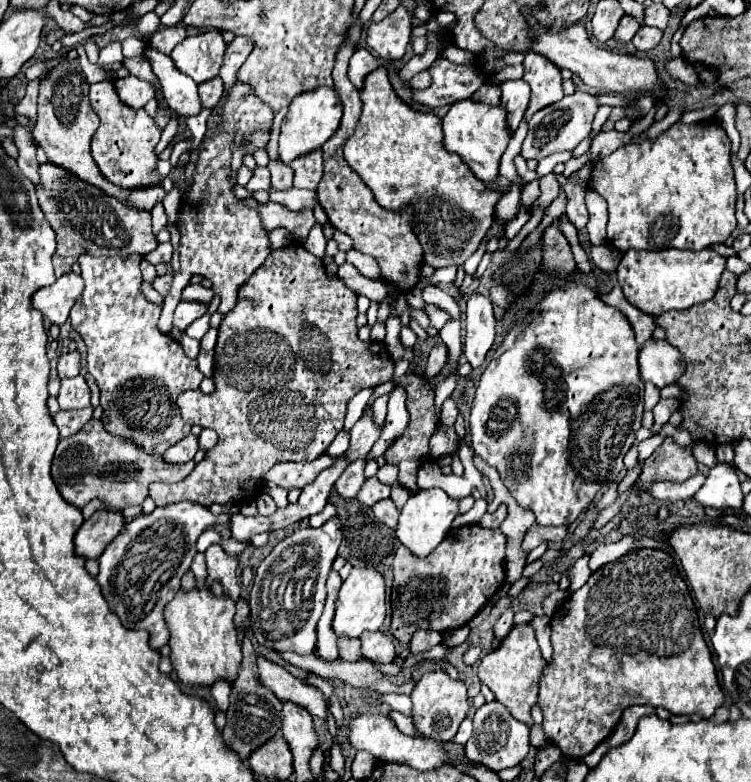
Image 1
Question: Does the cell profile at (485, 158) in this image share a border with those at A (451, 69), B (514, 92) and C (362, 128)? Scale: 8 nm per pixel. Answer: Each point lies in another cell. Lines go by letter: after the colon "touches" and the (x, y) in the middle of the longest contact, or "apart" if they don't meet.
A: touches (459, 100)
B: touches (505, 118)
C: touches (460, 157)

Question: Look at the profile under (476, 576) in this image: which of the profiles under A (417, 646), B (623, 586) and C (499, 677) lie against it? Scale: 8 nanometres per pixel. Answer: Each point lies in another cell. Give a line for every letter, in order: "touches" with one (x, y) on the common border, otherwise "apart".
A: touches (425, 629)
B: apart
C: apart

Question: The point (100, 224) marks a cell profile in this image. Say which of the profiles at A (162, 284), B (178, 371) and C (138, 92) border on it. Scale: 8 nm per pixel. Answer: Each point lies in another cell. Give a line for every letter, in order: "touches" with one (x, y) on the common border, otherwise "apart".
A: apart
B: touches (109, 256)
C: apart

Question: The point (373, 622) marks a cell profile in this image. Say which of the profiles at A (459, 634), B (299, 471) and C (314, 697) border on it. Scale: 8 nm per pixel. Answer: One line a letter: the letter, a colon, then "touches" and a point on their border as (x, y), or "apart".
A: apart
B: apart
C: apart

